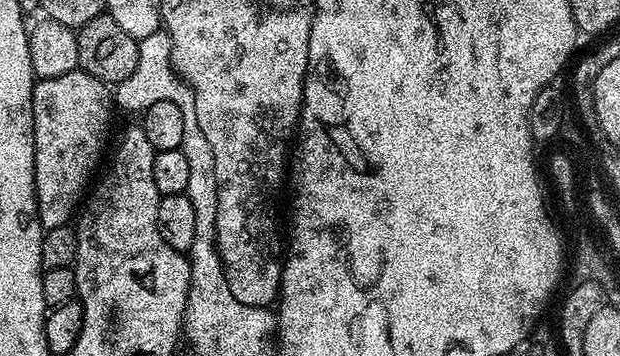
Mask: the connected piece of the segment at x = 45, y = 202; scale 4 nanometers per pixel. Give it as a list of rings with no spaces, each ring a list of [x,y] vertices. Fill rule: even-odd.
[[[81,68],[67,75],[42,77],[34,84],[35,191],[42,230],[69,225],[74,220],[98,172],[97,164],[113,125],[113,109],[115,105],[105,82],[87,75]]]

